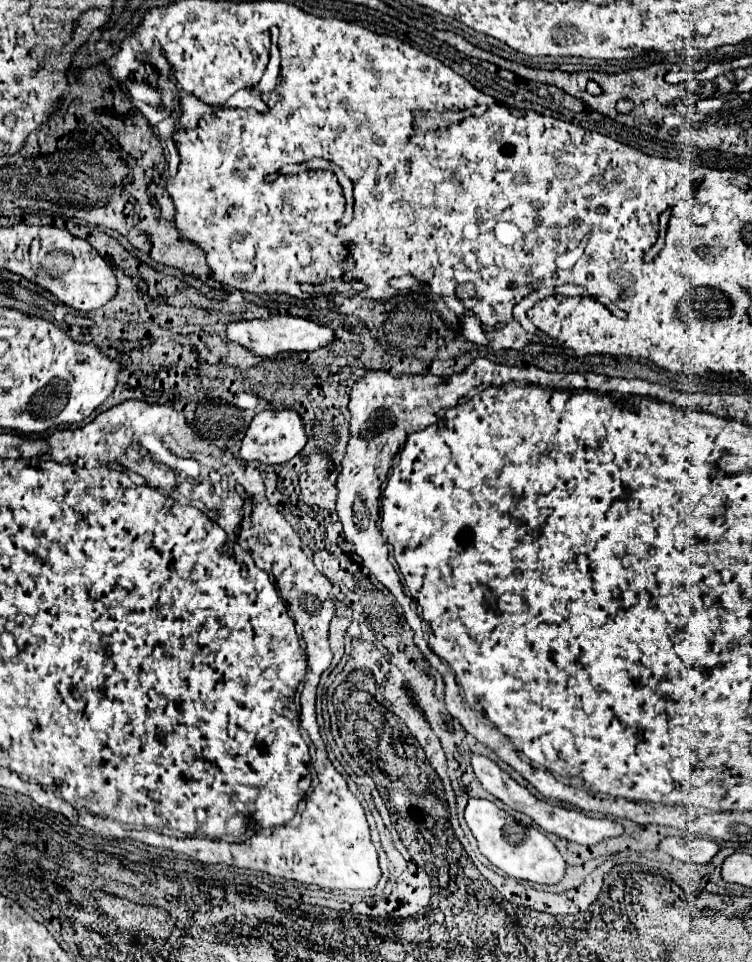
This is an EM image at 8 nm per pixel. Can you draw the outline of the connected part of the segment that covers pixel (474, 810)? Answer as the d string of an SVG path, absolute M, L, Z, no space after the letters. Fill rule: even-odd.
M470 798L464 812L464 820L478 840L478 850L508 876L534 884L556 884L564 878L566 862L558 848L550 842L550 838L534 826L518 822L514 816L500 810L490 800Z

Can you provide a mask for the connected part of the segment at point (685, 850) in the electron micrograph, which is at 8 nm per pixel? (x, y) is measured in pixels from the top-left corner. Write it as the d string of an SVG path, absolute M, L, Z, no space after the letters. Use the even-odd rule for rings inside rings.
M668 836L662 840L660 850L666 854L682 860L682 862L696 862L696 864L706 864L710 862L716 852L720 850L718 842L714 840L704 840L704 838L686 838L686 836Z

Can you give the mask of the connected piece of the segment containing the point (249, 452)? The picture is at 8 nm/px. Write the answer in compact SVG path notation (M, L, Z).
M264 410L254 416L242 440L240 456L244 460L258 460L262 464L284 464L292 460L308 442L304 422L296 410Z

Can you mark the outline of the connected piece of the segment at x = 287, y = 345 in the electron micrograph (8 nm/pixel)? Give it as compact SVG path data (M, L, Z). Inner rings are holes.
M272 316L266 320L240 320L232 322L226 328L228 338L232 342L242 344L250 352L258 356L276 356L280 352L310 352L324 348L334 342L334 332L330 326L320 326L308 318L298 318L298 316Z

